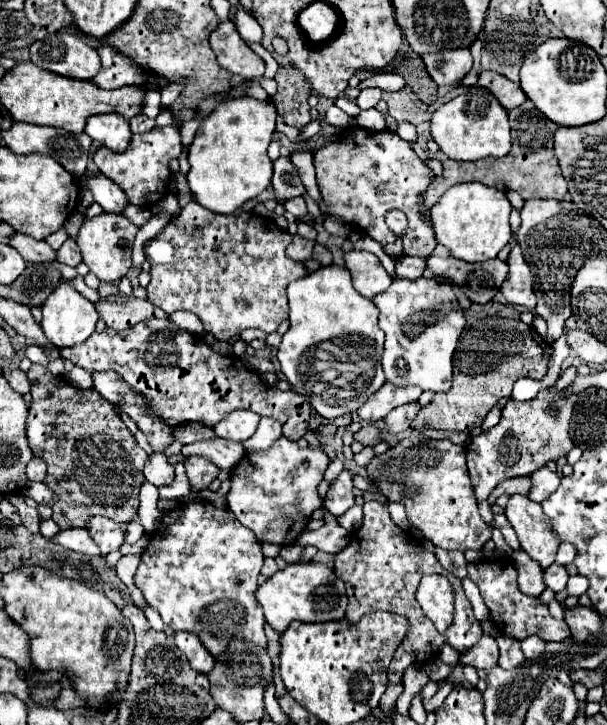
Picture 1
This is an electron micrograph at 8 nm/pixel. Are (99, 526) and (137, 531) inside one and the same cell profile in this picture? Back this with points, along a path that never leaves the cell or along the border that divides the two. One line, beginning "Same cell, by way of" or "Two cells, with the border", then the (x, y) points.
Two cells, with the border (125, 543), (126, 527), (128, 526), (128, 523)

